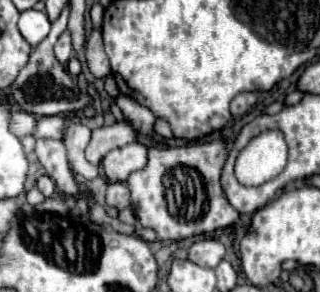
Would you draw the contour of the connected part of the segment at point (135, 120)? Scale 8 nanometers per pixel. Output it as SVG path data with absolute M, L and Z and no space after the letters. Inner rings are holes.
M118 95L116 103L122 109L122 113L130 119L130 123L136 131L140 131L142 135L154 135L154 115L152 115L152 111L148 111L144 105L136 103L134 99L130 99L126 95Z

